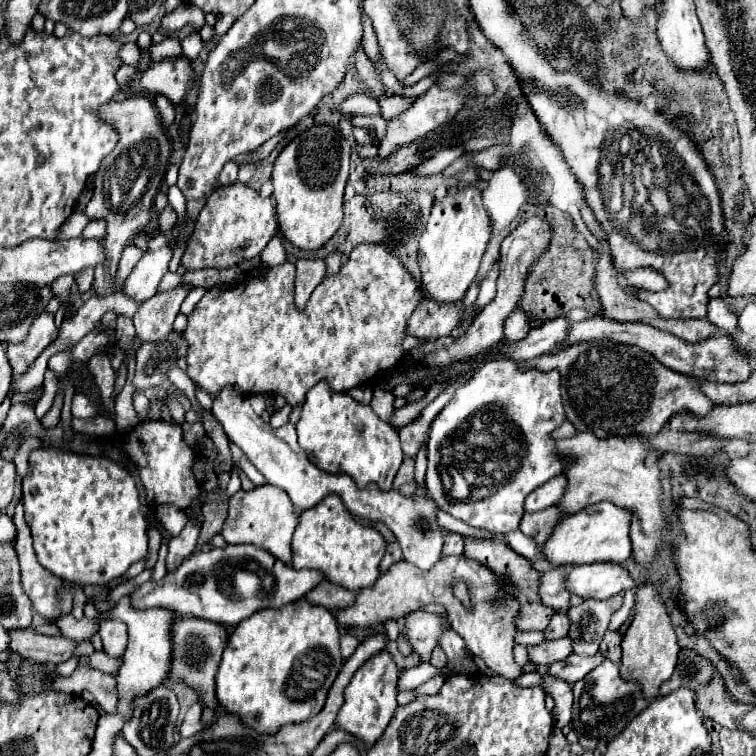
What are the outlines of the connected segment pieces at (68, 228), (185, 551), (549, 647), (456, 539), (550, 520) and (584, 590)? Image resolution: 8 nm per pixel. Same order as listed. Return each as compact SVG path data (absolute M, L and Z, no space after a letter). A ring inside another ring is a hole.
M74 212L74 214L66 220L66 224L62 226L58 238L78 238L78 236L82 234L82 230L84 230L86 224L88 224L88 218L86 218L82 212Z
M190 520L188 526L182 530L180 536L172 538L168 542L168 554L166 554L166 570L176 570L176 566L180 566L180 562L194 552L196 548L196 540L200 534L200 524Z
M568 636L550 642L540 642L536 646L528 646L528 662L532 664L560 662L570 654L572 654L572 640Z
M448 532L444 538L446 540L444 540L442 554L444 556L460 556L462 548L464 548L464 538L460 534L454 534L454 532Z
M550 506L546 510L540 510L540 512L534 512L534 514L524 514L522 520L520 520L520 532L524 532L526 536L534 538L534 542L538 546L542 546L550 536L550 532L554 530L556 522L564 516L564 512L556 506Z
M584 564L574 566L566 574L566 586L570 594L580 598L606 600L614 594L626 592L634 586L634 580L620 564Z

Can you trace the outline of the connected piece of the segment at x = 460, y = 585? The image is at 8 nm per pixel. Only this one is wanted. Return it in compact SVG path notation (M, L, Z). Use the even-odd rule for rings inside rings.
M456 582L454 584L454 594L456 598L460 598L460 602L466 606L466 608L472 608L472 600L470 600L470 590L468 590L468 584L466 582Z

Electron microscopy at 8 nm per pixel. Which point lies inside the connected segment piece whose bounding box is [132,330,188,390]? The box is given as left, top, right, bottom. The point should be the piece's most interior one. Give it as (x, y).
(154, 359)

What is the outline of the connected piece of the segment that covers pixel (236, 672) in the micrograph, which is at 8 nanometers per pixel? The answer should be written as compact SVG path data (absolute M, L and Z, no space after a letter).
M302 598L280 610L258 610L240 622L228 638L216 672L216 700L226 712L240 716L244 726L260 734L276 734L284 724L300 724L322 710L328 690L342 668L338 642L338 622L324 606L314 606Z

